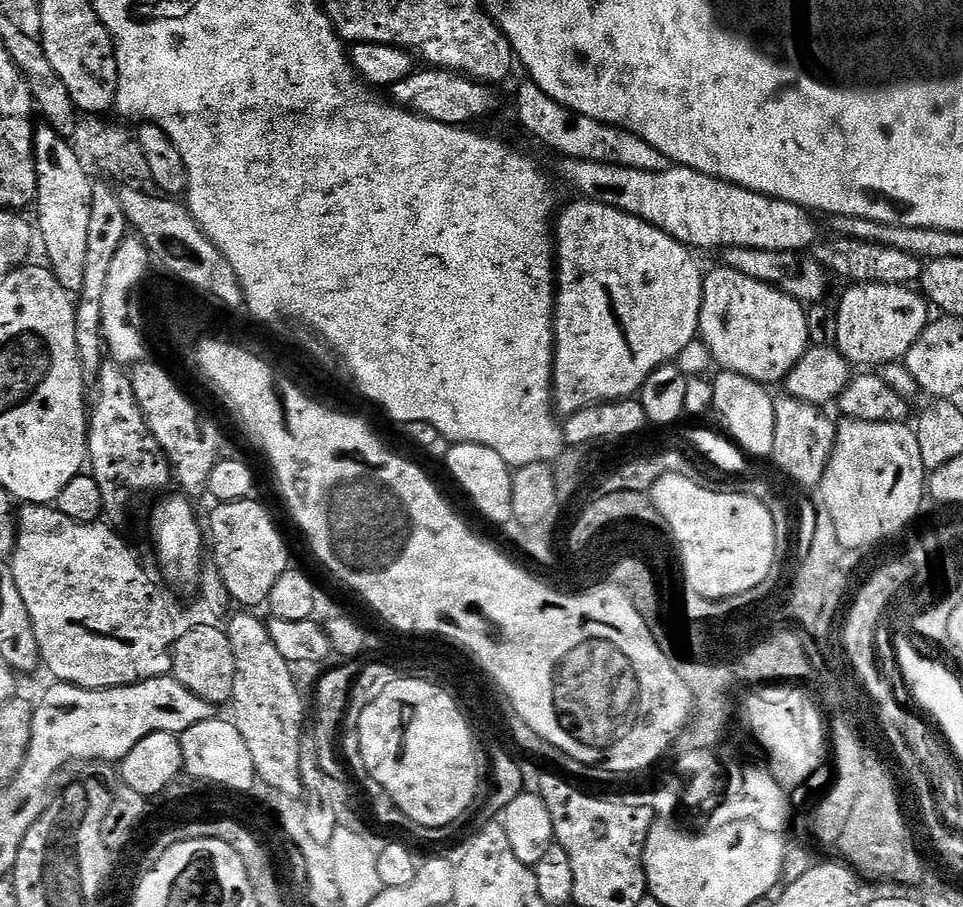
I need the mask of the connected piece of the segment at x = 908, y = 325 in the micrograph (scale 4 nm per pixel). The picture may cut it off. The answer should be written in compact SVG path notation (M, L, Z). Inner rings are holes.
M852 284L835 305L838 318L836 347L849 365L903 361L930 323L930 304L915 287L902 284Z

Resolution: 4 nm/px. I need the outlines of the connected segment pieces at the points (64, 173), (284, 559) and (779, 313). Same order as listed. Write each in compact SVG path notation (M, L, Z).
M49 124L35 125L32 133L32 149L36 163L36 199L34 209L40 219L38 236L44 239L47 263L56 275L56 280L70 294L79 294L84 289L86 274L86 248L90 227L90 198L93 177L78 162L78 156L69 137L58 134Z
M226 500L215 505L212 512L212 532L210 528L210 552L214 562L230 590L233 601L241 609L256 610L267 605L270 590L274 590L278 578L290 567L288 544L282 533L276 529L272 516L256 501Z
M723 266L704 277L698 336L723 371L737 372L765 386L779 385L810 347L805 305L777 288Z

